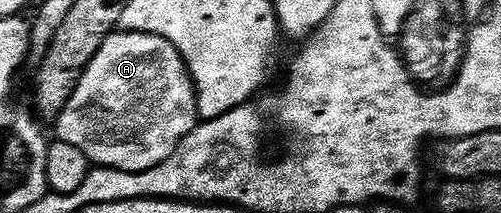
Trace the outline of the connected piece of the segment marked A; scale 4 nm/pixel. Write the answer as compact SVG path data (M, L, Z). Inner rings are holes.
M114 30L113 34L107 37L107 41L103 41L99 53L95 53L95 57L87 65L87 69L83 73L83 77L71 97L71 101L67 101L67 109L63 109L63 113L56 119L56 138L67 145L75 145L75 149L83 149L83 153L89 158L90 164L99 167L110 167L111 169L126 171L127 173L139 173L140 171L151 169L155 165L167 161L167 157L171 157L171 153L175 153L175 149L183 141L183 137L187 137L187 133L191 133L197 128L199 122L197 113L197 84L194 76L191 77L189 75L192 75L191 68L185 64L183 57L175 49L175 45L171 45L171 41L146 31Z

